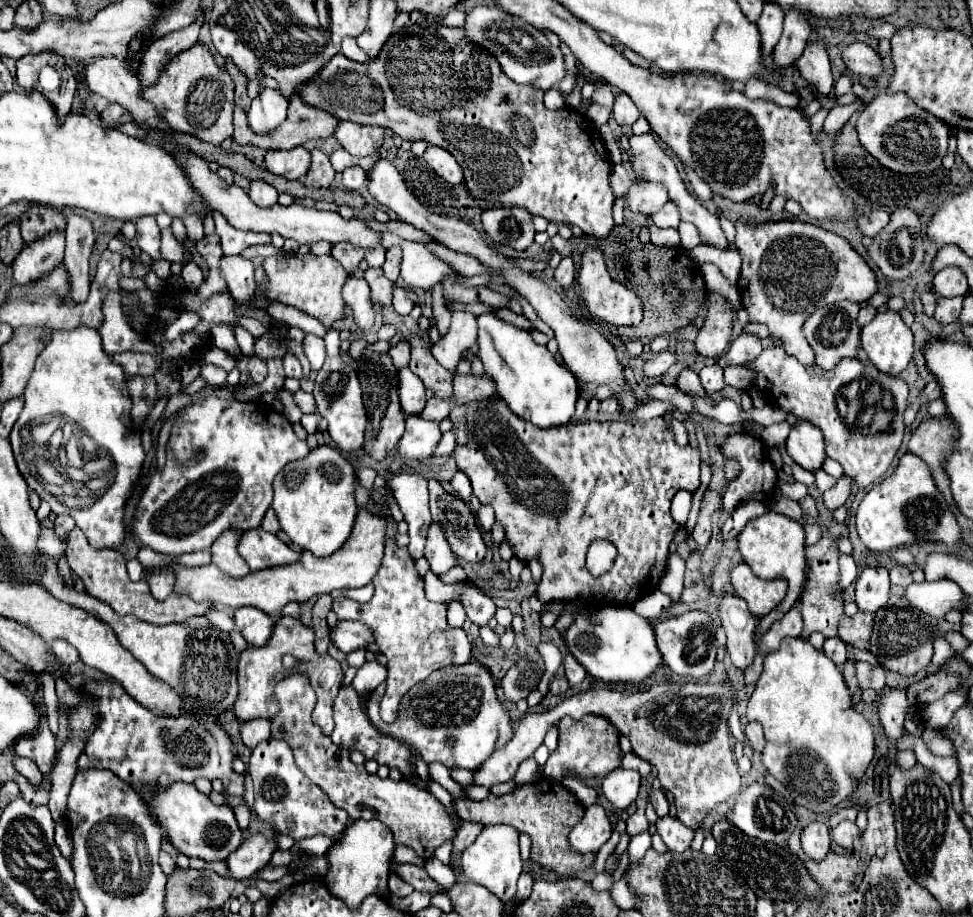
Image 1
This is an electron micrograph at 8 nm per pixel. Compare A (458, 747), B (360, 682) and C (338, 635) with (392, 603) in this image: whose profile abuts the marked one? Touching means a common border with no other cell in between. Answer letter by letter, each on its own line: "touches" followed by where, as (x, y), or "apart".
A: touches (410, 688)
B: touches (386, 674)
C: touches (362, 623)

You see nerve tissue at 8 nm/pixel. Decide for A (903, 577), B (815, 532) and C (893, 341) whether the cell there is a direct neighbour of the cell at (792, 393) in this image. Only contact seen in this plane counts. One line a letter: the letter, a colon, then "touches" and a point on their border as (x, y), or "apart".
A: apart
B: apart
C: touches (884, 372)

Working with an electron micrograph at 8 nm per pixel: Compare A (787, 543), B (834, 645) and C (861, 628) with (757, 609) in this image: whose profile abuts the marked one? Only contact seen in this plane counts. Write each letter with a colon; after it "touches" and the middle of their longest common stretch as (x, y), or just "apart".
A: touches (768, 579)
B: apart
C: apart

